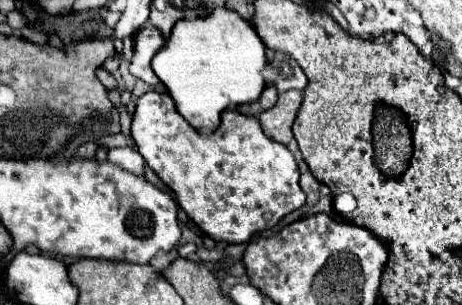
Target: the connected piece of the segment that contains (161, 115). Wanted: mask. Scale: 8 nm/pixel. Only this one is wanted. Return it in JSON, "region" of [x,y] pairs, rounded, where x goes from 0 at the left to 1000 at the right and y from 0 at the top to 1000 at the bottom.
{"region":[[[316,302],[299,321],[294,361],[286,374],[286,452],[316,538],[381,636],[381,656],[398,682],[398,695],[429,734],[442,767],[450,767],[468,793],[537,793],[541,774],[597,741],[619,702],[658,675],[662,643],[645,603],[649,564],[636,531],[636,505],[619,479],[584,459],[567,433],[558,387],[528,380],[511,361],[489,361],[468,433],[433,439],[411,420],[411,407],[403,407],[394,380],[385,380],[364,308]]]}

